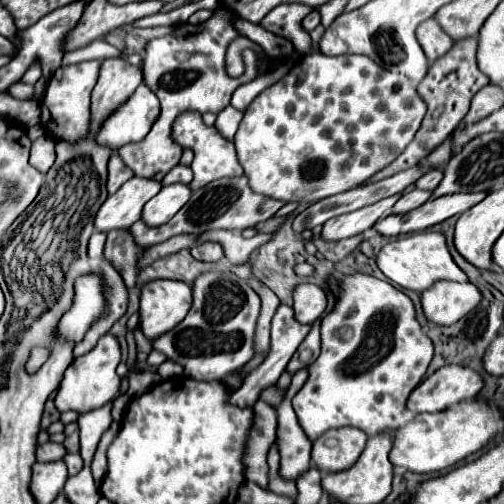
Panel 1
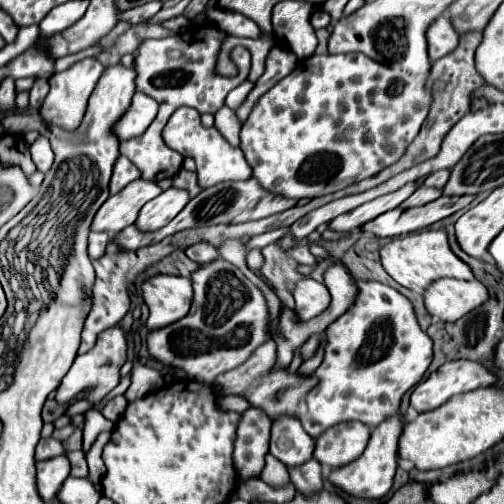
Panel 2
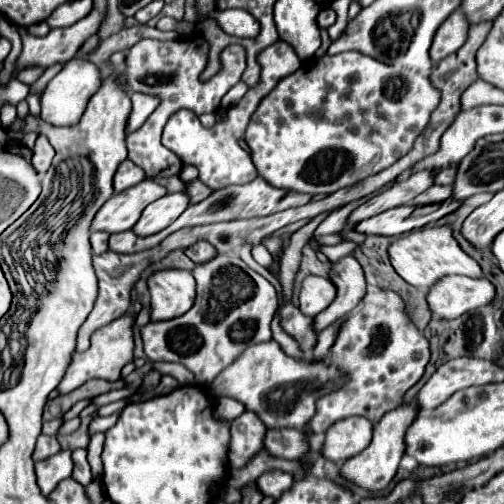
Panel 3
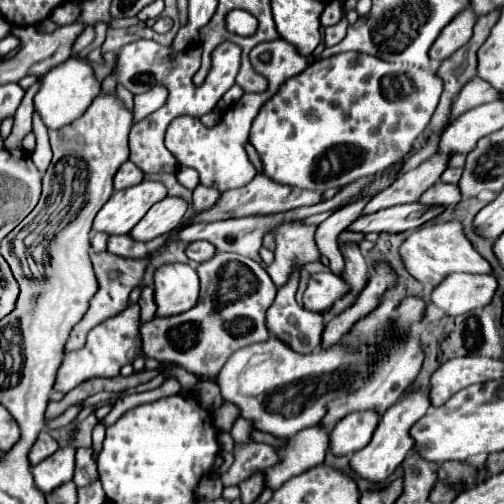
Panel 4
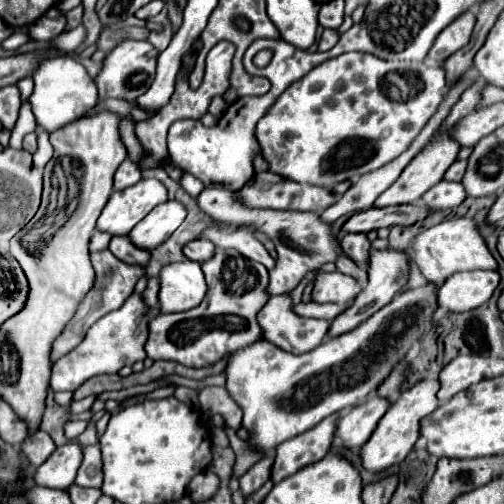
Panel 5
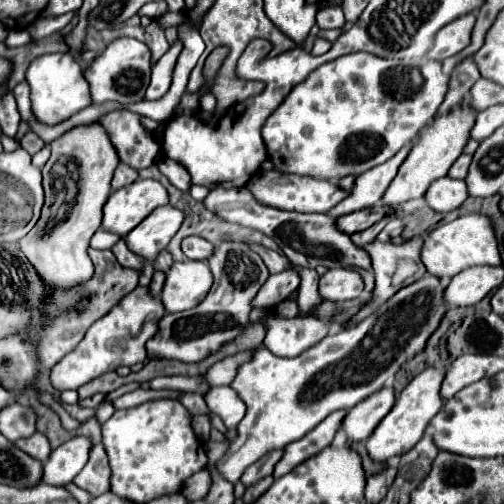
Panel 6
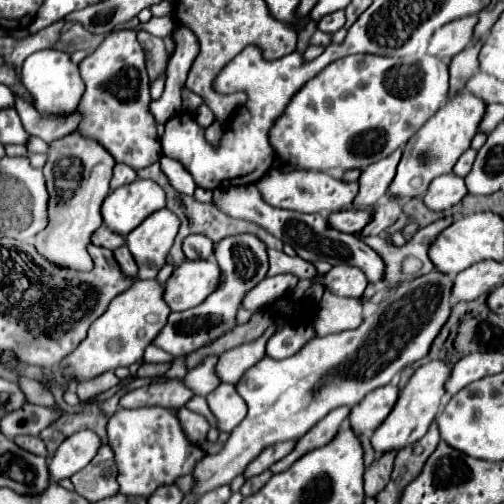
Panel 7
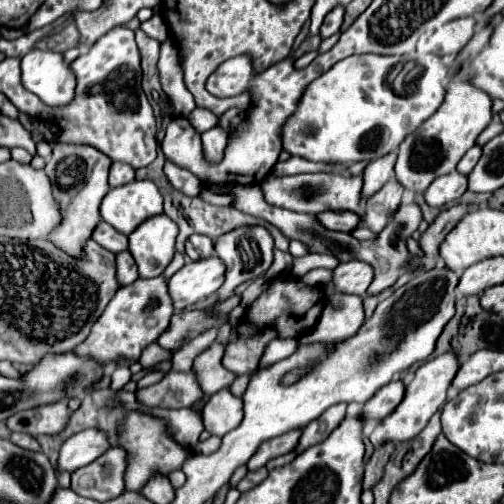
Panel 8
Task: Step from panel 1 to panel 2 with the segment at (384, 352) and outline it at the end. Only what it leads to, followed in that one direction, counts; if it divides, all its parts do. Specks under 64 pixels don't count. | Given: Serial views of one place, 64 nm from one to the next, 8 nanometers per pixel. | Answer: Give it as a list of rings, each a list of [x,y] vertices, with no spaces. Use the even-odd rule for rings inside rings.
[[[356,280],[358,294],[352,306],[326,330],[322,364],[316,368],[316,388],[298,404],[302,426],[312,438],[342,422],[362,422],[374,430],[380,422],[398,416],[402,396],[416,386],[432,362],[432,340],[418,326],[412,302],[382,282]]]

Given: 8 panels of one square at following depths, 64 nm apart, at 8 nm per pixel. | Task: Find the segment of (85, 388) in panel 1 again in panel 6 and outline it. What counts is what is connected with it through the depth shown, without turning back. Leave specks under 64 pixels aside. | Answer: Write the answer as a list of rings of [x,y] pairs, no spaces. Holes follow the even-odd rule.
[[[138,286],[134,292],[122,298],[120,304],[116,304],[106,316],[96,320],[84,340],[72,350],[68,356],[64,356],[52,370],[50,370],[50,382],[56,390],[78,390],[82,384],[94,380],[96,376],[102,376],[106,372],[114,372],[120,366],[132,366],[136,362],[146,360],[146,348],[144,344],[156,334],[158,320],[166,314],[160,298],[152,298],[148,294],[148,288]]]

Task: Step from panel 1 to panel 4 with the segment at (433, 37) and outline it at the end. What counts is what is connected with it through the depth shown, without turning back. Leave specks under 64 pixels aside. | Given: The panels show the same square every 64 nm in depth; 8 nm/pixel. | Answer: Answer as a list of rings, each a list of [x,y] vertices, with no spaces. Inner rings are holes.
[[[466,8],[464,12],[456,14],[446,28],[442,28],[440,36],[430,48],[430,58],[434,62],[448,58],[450,52],[458,50],[458,46],[462,46],[470,34],[472,34],[472,12]]]

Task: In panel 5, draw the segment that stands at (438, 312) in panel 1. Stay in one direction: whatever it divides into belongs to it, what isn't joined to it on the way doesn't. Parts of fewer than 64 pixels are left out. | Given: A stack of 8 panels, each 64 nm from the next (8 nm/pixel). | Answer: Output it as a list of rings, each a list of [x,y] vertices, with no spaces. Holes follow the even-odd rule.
[[[496,270],[456,272],[438,288],[438,306],[448,312],[474,310],[492,298],[498,282]]]

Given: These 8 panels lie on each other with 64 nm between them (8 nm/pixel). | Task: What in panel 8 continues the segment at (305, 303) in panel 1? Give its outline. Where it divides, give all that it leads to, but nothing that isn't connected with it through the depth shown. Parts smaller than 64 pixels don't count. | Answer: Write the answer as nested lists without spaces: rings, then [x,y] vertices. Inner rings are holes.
[[[352,260],[346,264],[338,264],[334,268],[332,274],[332,284],[336,286],[338,292],[344,294],[356,294],[356,296],[364,296],[370,282],[372,282],[372,268],[364,262]]]

